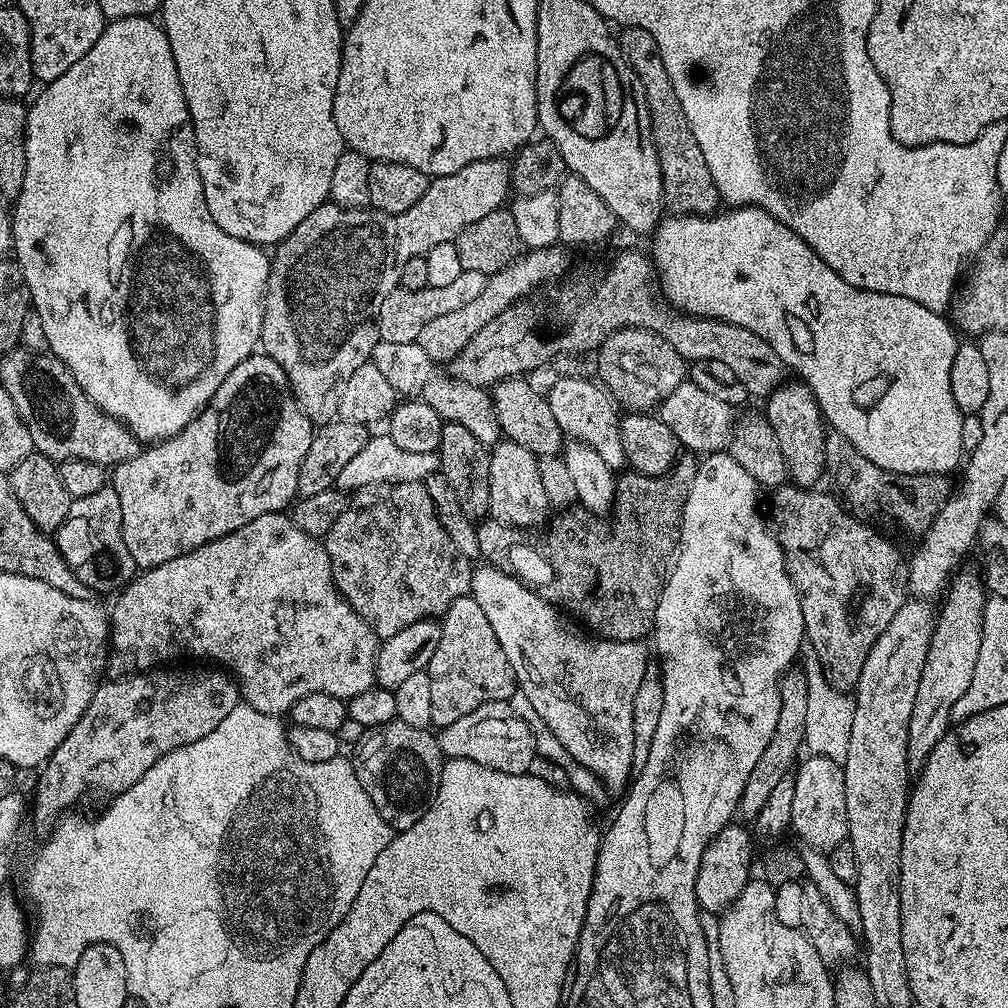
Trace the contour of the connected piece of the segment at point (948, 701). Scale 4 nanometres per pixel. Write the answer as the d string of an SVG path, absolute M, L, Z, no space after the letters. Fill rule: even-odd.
M960 570L951 577L946 588L948 601L938 608L936 629L932 631L926 654L926 666L922 666L922 678L918 678L918 694L914 698L914 710L910 710L908 727L908 767L923 768L930 758L930 750L947 734L953 723L954 702L970 690L974 678L974 666L978 666L978 650L982 650L982 622L986 589L979 571Z

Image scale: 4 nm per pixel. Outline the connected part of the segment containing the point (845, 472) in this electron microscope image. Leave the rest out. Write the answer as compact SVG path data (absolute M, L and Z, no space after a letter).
M835 430L829 431L824 437L824 453L828 456L827 475L830 480L832 476L833 482L836 483L835 491L849 509L861 508L864 512L881 512L886 519L893 520L898 527L905 528L908 532L927 532L954 491L953 481L948 481L951 479L947 475L938 472L902 474L874 466L874 462L866 459L841 432Z

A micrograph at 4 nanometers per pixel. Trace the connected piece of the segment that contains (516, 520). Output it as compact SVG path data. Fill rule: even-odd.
M501 438L490 448L490 506L491 519L499 524L511 524L513 528L539 529L550 519L550 505L546 489L538 475L538 457L518 446L518 442Z

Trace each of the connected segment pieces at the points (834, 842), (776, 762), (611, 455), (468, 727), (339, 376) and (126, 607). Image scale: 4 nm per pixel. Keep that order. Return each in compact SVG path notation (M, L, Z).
M815 754L805 755L799 761L794 772L794 806L790 828L804 839L807 847L825 854L838 846L838 842L848 839L844 769L837 761Z
M789 670L780 677L778 726L774 726L774 736L767 743L766 750L762 750L762 756L758 758L758 766L754 766L754 771L751 772L750 778L746 782L746 790L742 790L738 812L741 817L744 815L748 822L755 821L762 806L766 806L766 802L770 802L770 794L778 786L778 782L782 782L782 778L790 775L790 771L805 747L806 702L810 699L809 677L796 671Z
M564 376L561 380L554 381L552 389L547 389L546 392L550 411L558 421L560 429L571 439L586 442L590 450L595 450L602 457L606 466L620 470L626 464L620 433L622 416L621 413L616 413L618 405L608 389L597 383L595 379L592 380L583 380L580 376Z
M502 700L486 702L478 710L470 710L470 714L458 718L458 722L450 722L450 726L439 729L438 739L445 757L478 762L490 766L490 770L502 770L502 774L525 774L530 762L538 756L530 726L514 714L511 703Z
M504 158L475 160L454 174L435 177L429 183L426 194L422 194L422 198L418 198L418 202L402 214L386 214L371 207L340 208L337 204L325 202L306 214L291 234L275 245L264 291L260 344L263 355L274 358L274 362L282 366L291 399L313 422L326 424L337 415L338 402L346 382L350 382L350 374L354 374L358 366L371 361L378 339L376 315L385 298L397 291L405 262L412 256L427 256L428 251L439 244L453 243L466 226L505 207L509 196L509 161Z
M284 512L262 514L262 518L254 518L254 522L246 522L246 526L238 530L217 540L206 542L198 546L198 550L190 550L190 554L170 558L170 562L162 562L162 566L143 569L139 575L124 585L116 598L116 605L113 606L112 612L110 608L110 651L106 665L108 680L125 680L127 676L135 676L157 666L167 665L164 664L167 660L176 660L179 656L197 656L200 660L213 660L216 663L213 665L231 673L240 690L243 703L254 706L254 710L262 710L262 714L279 717L283 717L294 706L294 702L298 702L298 698L306 698L306 694L325 692L347 702L362 694L362 690L370 690L376 684L378 637L336 589L332 577L332 559L328 557L323 543L315 536L302 534L302 530L294 526L291 515Z

